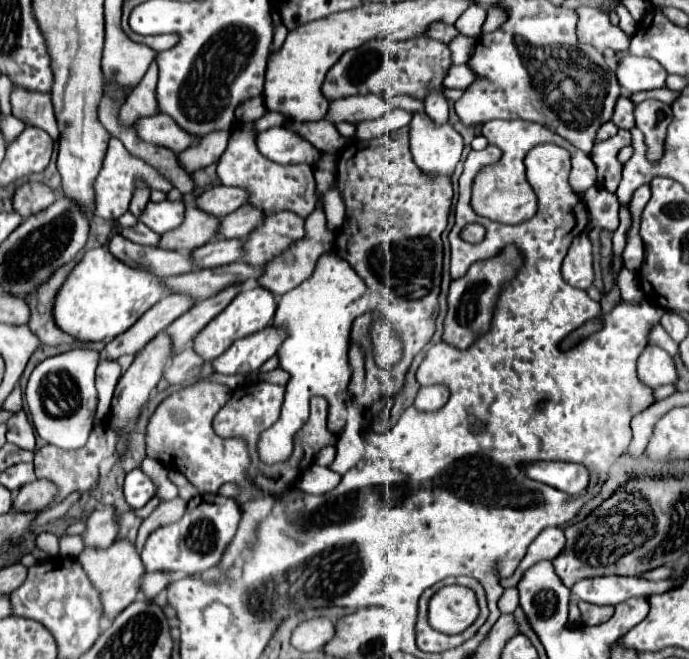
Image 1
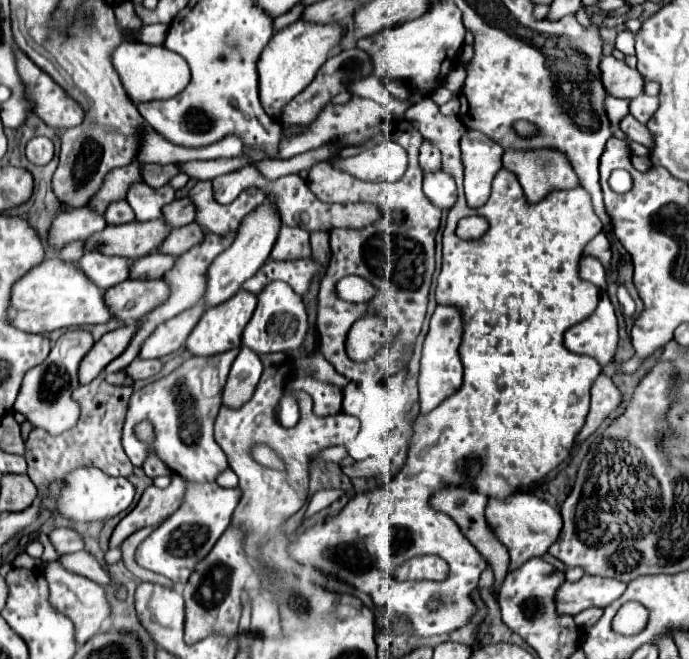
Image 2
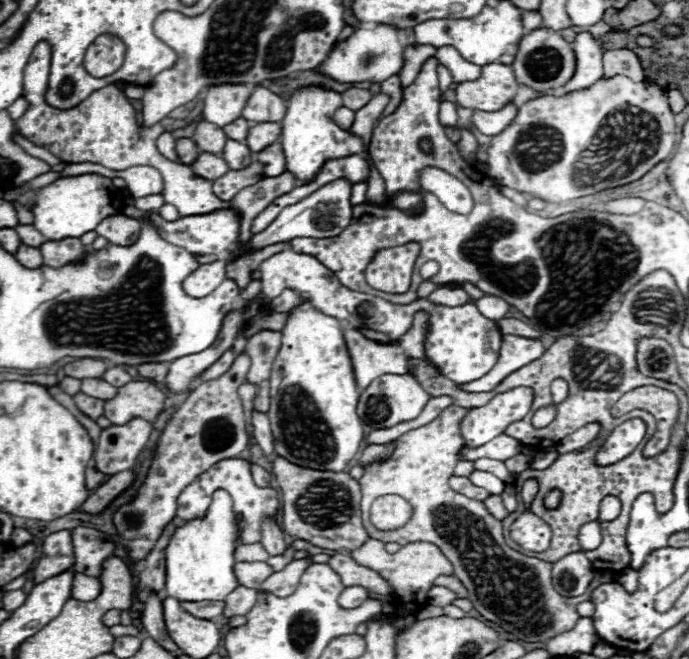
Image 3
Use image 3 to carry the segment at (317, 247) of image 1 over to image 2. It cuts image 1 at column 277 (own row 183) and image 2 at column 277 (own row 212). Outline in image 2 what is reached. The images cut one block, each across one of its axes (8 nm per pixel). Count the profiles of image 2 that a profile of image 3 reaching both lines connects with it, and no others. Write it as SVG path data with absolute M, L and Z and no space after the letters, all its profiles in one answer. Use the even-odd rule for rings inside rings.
M284 226L278 234L278 240L272 248L270 258L272 260L298 260L298 258L310 258L310 242L308 232L300 228L288 228Z

